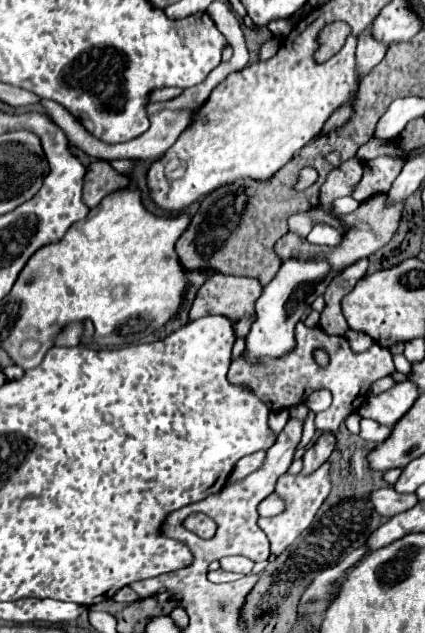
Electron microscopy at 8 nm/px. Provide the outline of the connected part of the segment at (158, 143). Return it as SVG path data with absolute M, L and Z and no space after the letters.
M242 41L242 43L234 43L234 49L232 50L234 53L232 59L230 59L228 63L220 63L200 85L190 87L190 89L184 89L184 93L182 93L180 97L176 97L176 99L172 99L172 101L168 101L168 103L150 103L150 105L148 105L148 113L150 113L149 120L151 122L149 129L146 133L142 133L140 137L136 137L136 139L132 139L132 141L128 141L128 143L118 143L118 145L102 143L102 141L98 141L96 137L88 135L88 131L84 131L84 127L80 127L80 123L76 123L76 119L72 119L72 115L68 115L68 111L64 111L64 107L60 107L58 103L42 101L42 107L44 107L44 111L48 113L48 117L54 119L54 123L58 123L58 125L64 129L64 133L66 133L66 137L68 137L68 141L70 141L72 145L76 145L78 149L82 149L84 153L88 153L88 155L92 155L92 157L96 157L96 159L106 159L106 161L118 159L118 161L112 161L110 165L112 165L120 175L128 175L128 173L132 171L132 165L134 165L132 159L162 157L162 155L174 145L174 141L178 139L182 131L187 128L192 113L196 111L196 107L200 107L200 105L208 99L210 91L212 91L220 81L224 81L224 77L228 77L228 73L234 73L234 71L240 71L240 69L246 67L246 63L249 62L249 53L246 43L244 43L244 41Z

